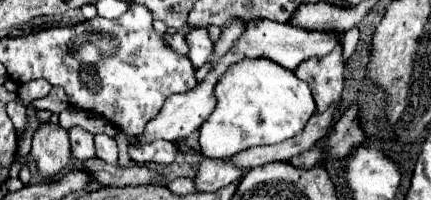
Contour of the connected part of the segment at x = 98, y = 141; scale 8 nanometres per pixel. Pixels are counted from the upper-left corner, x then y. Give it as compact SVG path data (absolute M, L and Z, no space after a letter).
M96 134L94 144L96 144L98 158L102 158L108 164L118 164L118 148L116 148L114 138L110 138L108 134Z

